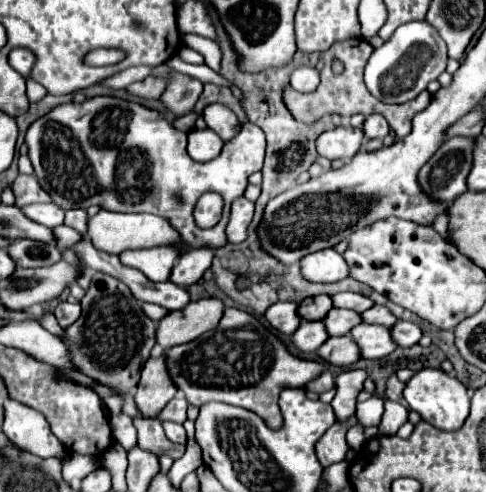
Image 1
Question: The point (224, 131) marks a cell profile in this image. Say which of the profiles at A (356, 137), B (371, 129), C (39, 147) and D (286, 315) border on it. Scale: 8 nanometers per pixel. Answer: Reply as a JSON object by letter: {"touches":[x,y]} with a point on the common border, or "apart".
{"A":"apart","B":"apart","C":{"touches":[234,135]},"D":"apart"}

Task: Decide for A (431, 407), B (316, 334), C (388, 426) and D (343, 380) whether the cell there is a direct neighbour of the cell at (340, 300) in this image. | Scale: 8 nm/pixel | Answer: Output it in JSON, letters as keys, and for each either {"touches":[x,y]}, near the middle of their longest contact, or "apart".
{"A":"apart","B":"apart","C":"apart","D":"apart"}

